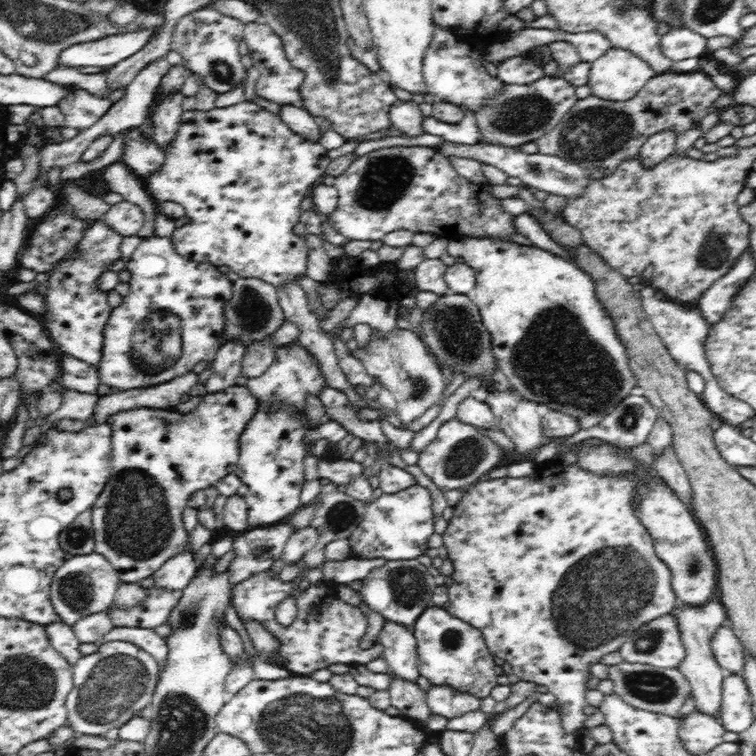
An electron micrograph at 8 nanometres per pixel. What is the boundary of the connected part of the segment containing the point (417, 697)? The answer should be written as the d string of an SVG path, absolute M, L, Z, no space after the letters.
M392 678L392 684L388 688L391 706L400 712L400 716L416 723L418 726L426 726L432 712L426 701L426 694L415 682L409 682L402 678Z

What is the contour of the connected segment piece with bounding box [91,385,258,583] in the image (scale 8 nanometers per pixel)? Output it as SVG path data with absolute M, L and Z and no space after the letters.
M232 385L228 388L224 388L222 392L214 392L212 394L206 394L200 404L193 409L190 413L180 413L173 409L162 408L135 408L129 411L120 411L110 415L107 418L107 423L111 425L111 449L112 449L112 473L104 486L104 490L100 492L100 496L92 506L92 528L94 528L94 552L100 553L105 556L110 564L115 568L118 573L119 580L124 583L139 583L140 580L153 576L153 574L175 554L183 551L184 547L188 546L188 531L184 528L182 513L187 507L189 496L196 492L196 490L202 490L209 486L215 486L220 479L224 476L234 474L237 470L238 456L240 456L240 436L246 428L246 424L252 420L254 412L258 402L255 400L255 396L248 390L248 387L242 385Z

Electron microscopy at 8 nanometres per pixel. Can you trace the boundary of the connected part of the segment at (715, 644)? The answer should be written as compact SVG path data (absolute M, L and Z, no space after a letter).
M728 623L716 630L710 646L718 665L727 674L733 675L743 670L746 656L744 647Z

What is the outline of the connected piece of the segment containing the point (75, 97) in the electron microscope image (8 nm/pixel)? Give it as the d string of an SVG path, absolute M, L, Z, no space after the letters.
M69 85L69 93L57 105L64 114L64 127L84 131L98 122L112 103L110 98L100 98L87 90Z

